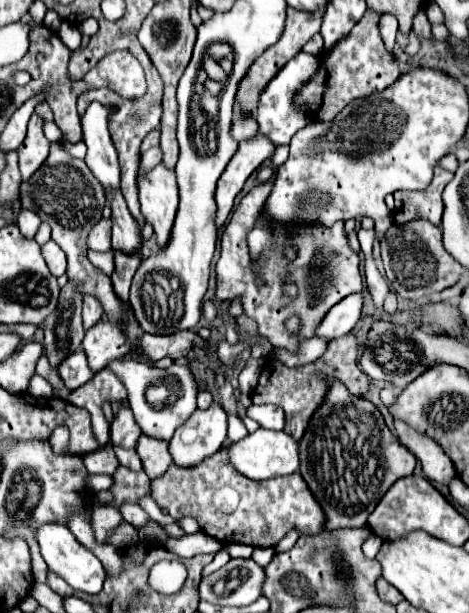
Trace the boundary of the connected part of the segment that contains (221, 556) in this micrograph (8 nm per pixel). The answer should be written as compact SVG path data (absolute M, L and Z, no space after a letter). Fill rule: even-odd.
M226 545L214 555L214 561L210 563L210 565L206 565L204 567L204 571L202 571L202 575L208 575L208 573L212 573L212 571L216 571L216 569L220 569L222 565L226 565L226 561L230 561L230 553L226 551Z

